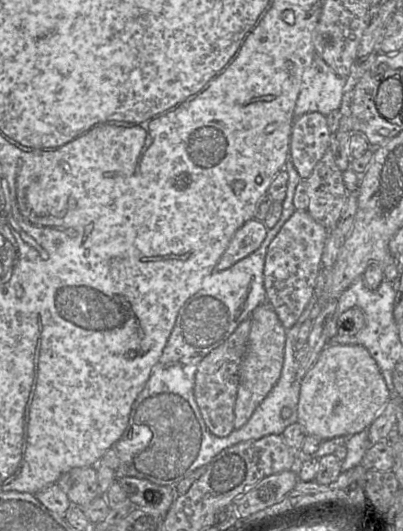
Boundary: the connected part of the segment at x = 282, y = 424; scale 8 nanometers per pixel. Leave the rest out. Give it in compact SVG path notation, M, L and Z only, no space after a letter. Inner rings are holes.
M289 152L284 168L288 174L288 185L282 204L283 214L276 225L267 230L260 248L230 268L205 277L200 289L180 308L161 357L132 405L127 428L113 446L119 458L117 478L135 477L161 486L176 485L189 477L199 479L207 470L206 465L225 448L271 434L282 435L286 427L298 422L300 381L297 378L295 344L292 346L290 336L286 337L279 380L255 409L248 422L228 436L217 437L209 431L193 393L195 373L202 359L222 345L237 326L250 317L254 309L266 302L263 269L267 249L284 223L295 212L293 197L302 180ZM285 407L291 410L291 416L288 418L281 416L281 410Z

